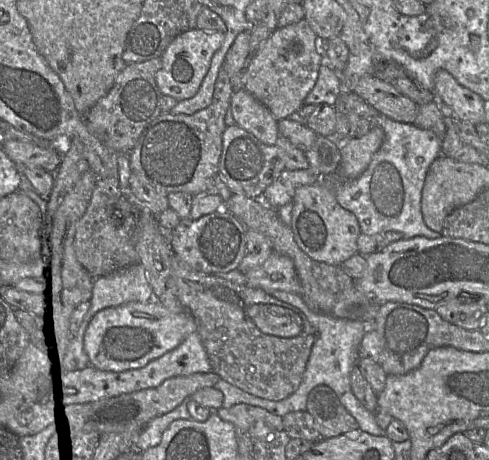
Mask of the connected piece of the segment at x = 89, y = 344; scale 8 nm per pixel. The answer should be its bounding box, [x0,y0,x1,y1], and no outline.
[84,300,197,372]

